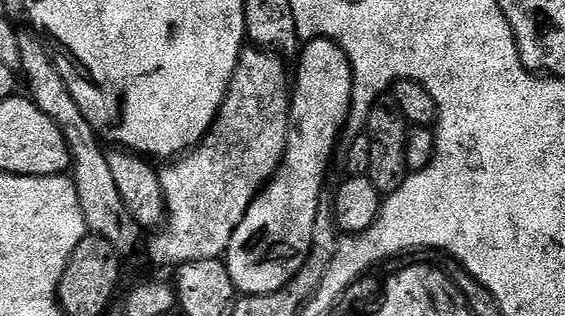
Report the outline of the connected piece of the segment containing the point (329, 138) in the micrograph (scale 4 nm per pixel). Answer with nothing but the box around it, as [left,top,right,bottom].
[226,37,352,293]

